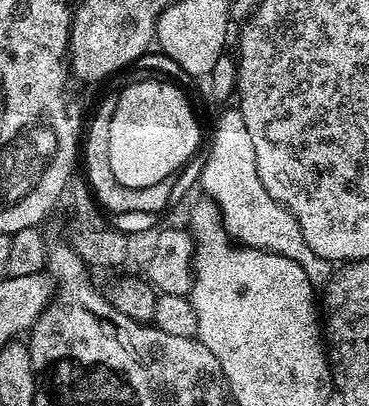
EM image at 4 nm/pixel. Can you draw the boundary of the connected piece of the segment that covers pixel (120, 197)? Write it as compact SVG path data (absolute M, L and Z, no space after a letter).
M110 98L104 99L96 107L92 120L87 120L86 130L82 135L82 175L88 181L89 189L96 203L109 216L112 215L144 215L154 217L154 191L166 191L166 202L171 204L174 199L174 187L171 182L165 181L158 185L146 185L142 189L130 189L122 185L114 177L110 169L110 121L112 120L112 109L114 103Z

